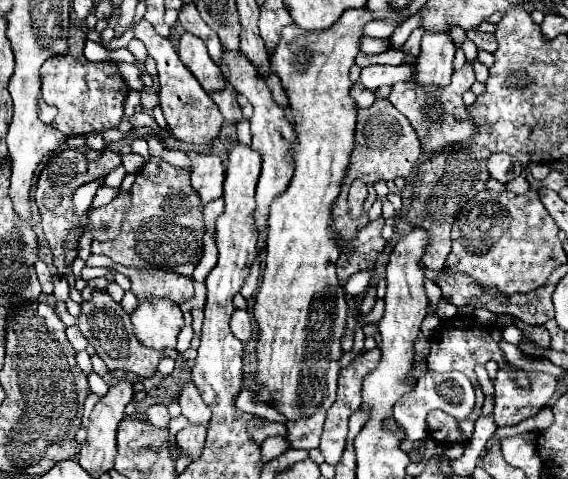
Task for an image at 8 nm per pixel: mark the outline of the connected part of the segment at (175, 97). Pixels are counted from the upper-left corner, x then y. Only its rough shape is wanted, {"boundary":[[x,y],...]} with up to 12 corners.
{"boundary":[[148,21],[136,27],[158,65],[160,109],[172,135],[212,143],[216,103]]}

